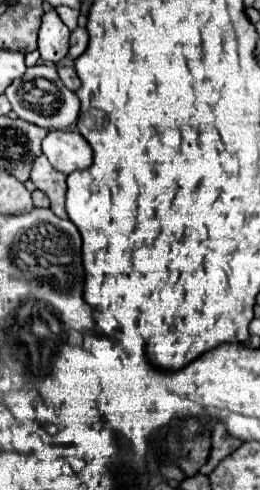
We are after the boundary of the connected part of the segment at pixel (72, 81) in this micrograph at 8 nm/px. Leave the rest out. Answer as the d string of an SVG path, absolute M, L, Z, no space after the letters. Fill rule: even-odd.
M67 65L57 67L57 73L59 73L59 79L61 79L71 91L77 91L77 89L79 89L81 81L79 81L79 77L77 77L77 73L75 73L73 67L67 67Z

